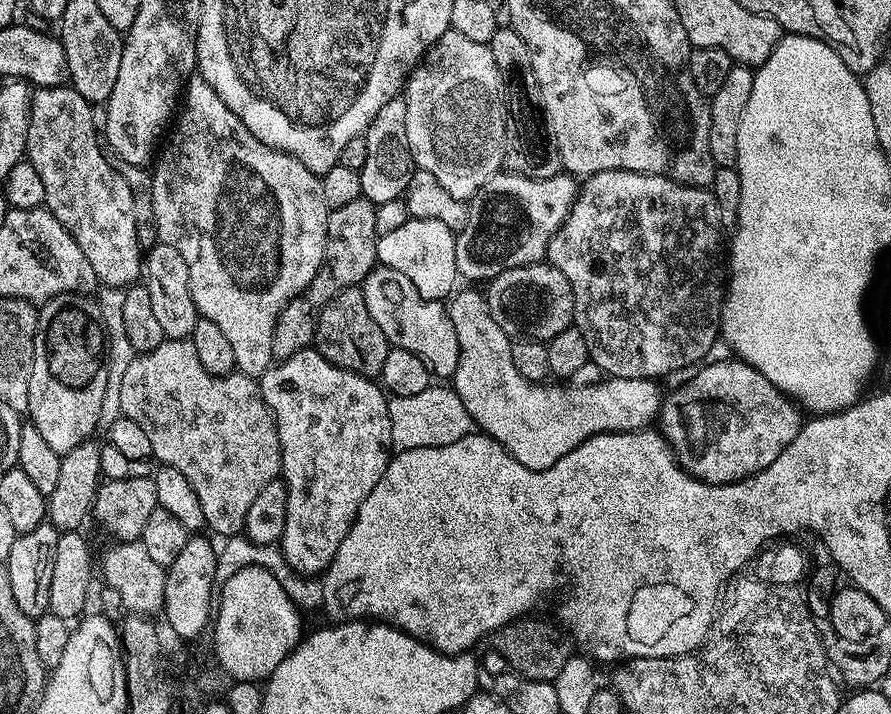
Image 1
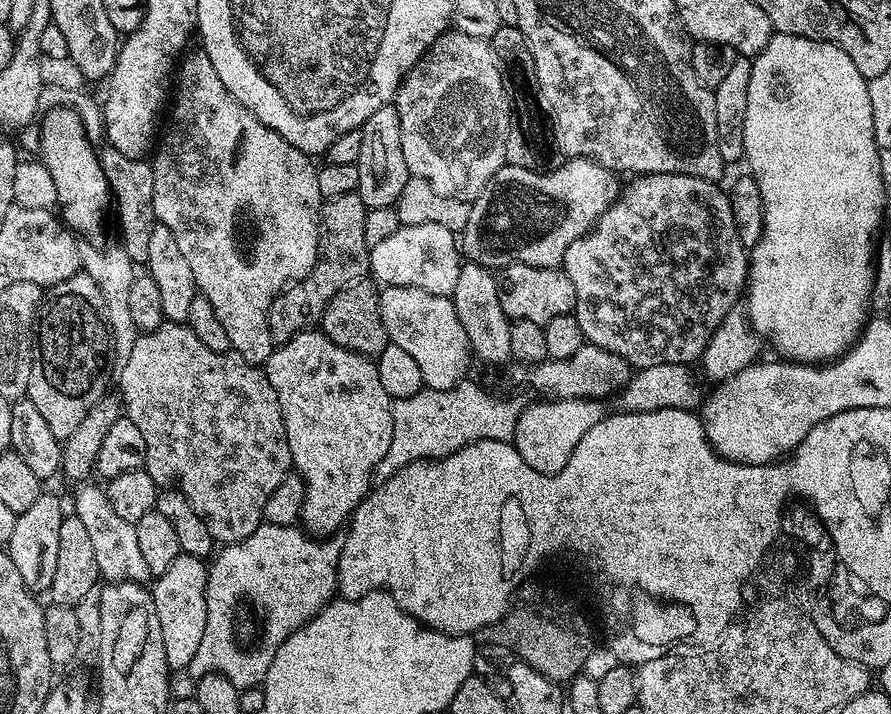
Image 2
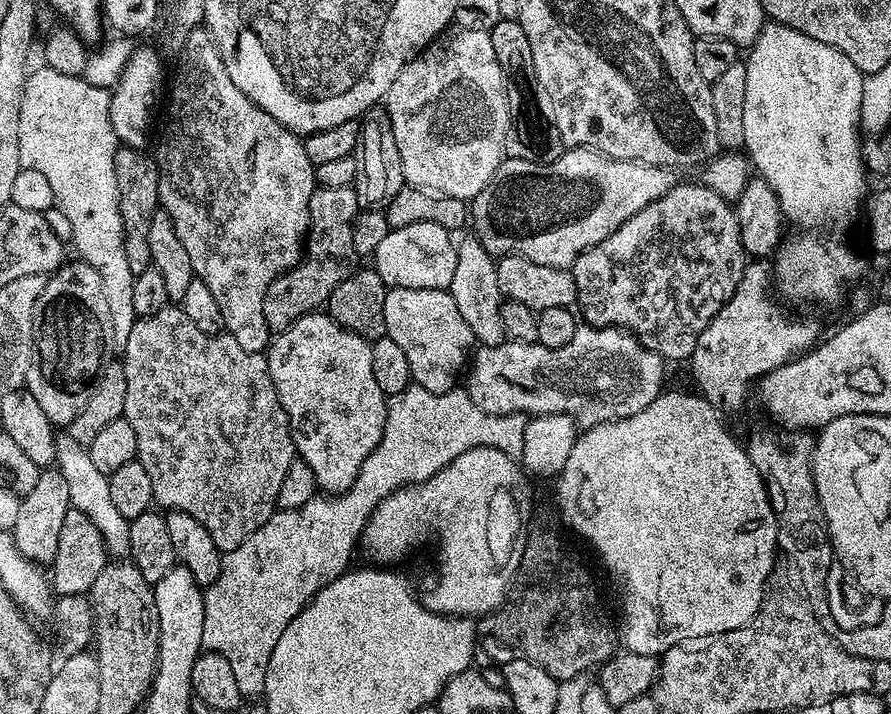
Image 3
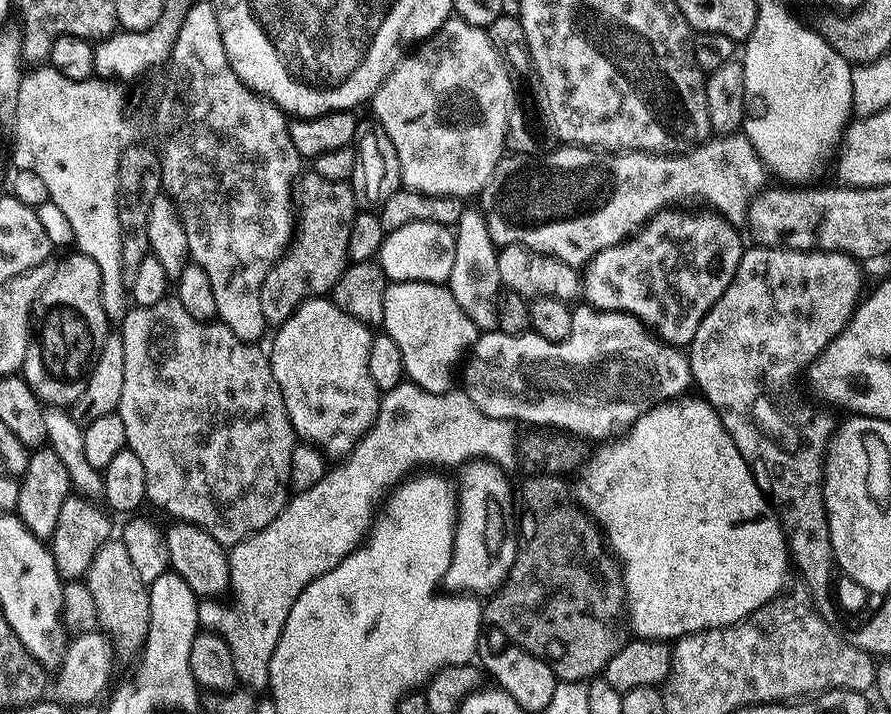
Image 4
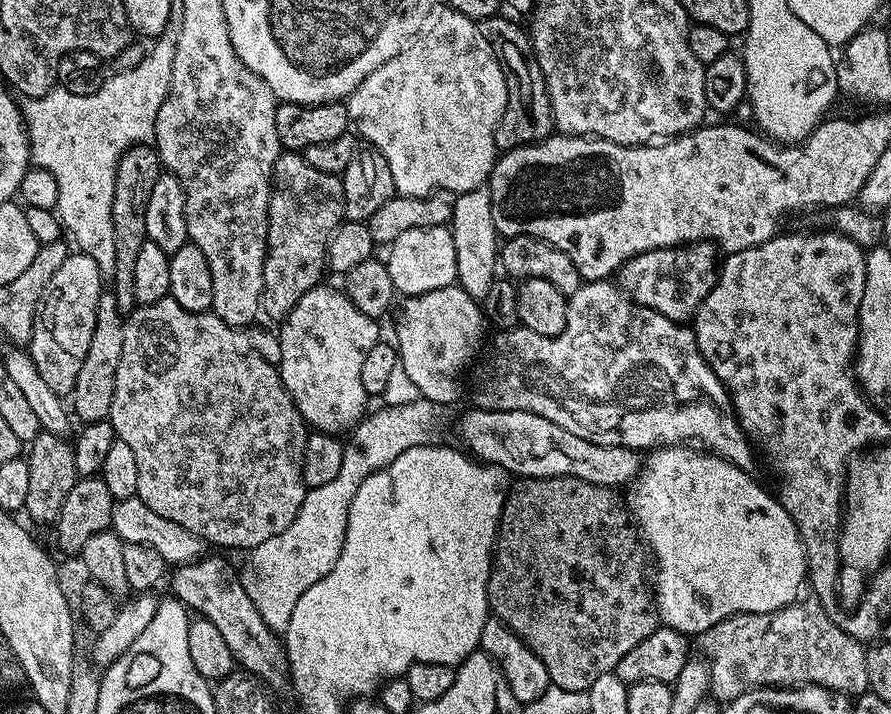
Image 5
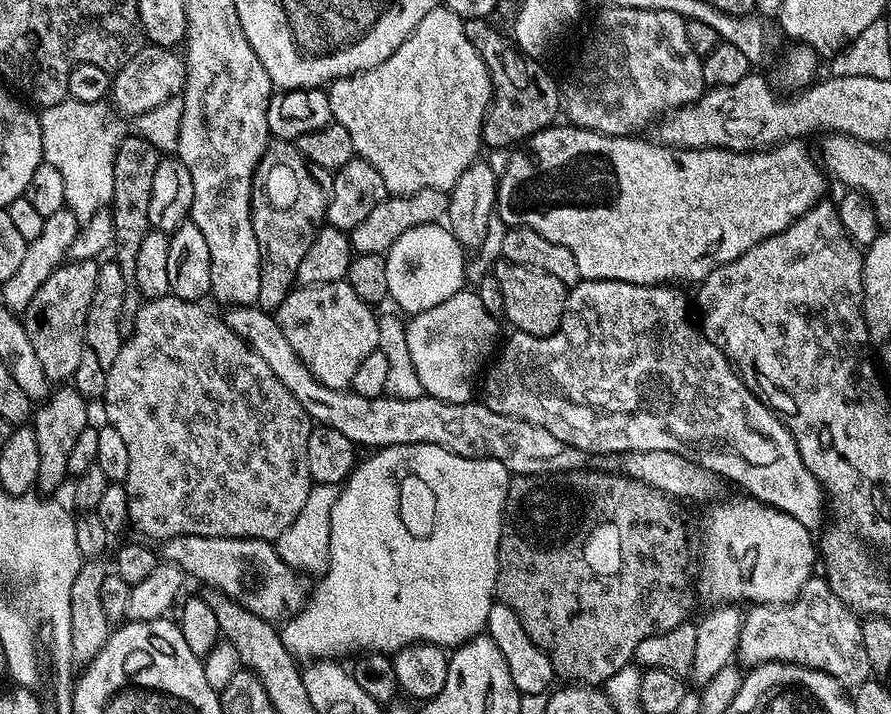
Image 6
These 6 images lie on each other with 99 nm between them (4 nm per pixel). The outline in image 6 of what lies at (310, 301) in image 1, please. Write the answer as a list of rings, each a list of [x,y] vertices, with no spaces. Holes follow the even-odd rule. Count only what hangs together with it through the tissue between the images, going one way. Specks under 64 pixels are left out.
[[[273,139],[269,143],[268,149],[264,152],[260,165],[256,168],[256,173],[252,179],[252,225],[254,226],[254,234],[258,238],[258,246],[260,247],[260,285],[258,286],[258,304],[265,312],[275,313],[282,301],[287,298],[288,293],[292,291],[296,284],[296,271],[298,266],[302,266],[302,258],[306,258],[306,250],[310,250],[310,242],[314,242],[314,238],[318,234],[318,230],[325,223],[328,214],[328,198],[329,193],[326,191],[332,187],[333,173],[329,169],[322,166],[314,166],[314,162],[310,162],[310,158],[306,158],[296,148],[295,143],[287,140]]]

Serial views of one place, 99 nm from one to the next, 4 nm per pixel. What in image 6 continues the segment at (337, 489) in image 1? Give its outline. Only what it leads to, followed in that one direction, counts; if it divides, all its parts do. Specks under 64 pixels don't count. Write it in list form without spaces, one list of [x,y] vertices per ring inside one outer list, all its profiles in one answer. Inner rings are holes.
[[[347,279],[293,287],[274,315],[294,354],[298,354],[318,382],[331,388],[347,389],[362,358],[380,347],[377,313],[373,305],[358,298]]]

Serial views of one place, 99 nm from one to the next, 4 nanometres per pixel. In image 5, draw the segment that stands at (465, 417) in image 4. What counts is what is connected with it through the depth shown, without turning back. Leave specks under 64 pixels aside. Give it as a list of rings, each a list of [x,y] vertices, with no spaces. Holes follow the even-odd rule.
[[[419,398],[405,405],[380,406],[373,416],[372,413],[365,415],[347,437],[342,466],[335,478],[323,486],[308,488],[294,522],[290,522],[282,534],[274,534],[274,538],[266,538],[266,542],[251,549],[252,573],[243,577],[244,588],[270,630],[277,634],[287,630],[298,598],[302,598],[318,578],[326,578],[326,574],[334,570],[334,562],[338,562],[342,554],[346,518],[350,514],[350,502],[354,502],[354,494],[358,494],[358,486],[362,486],[370,474],[394,462],[398,454],[419,444],[433,443],[436,412],[437,405],[431,400]]]

